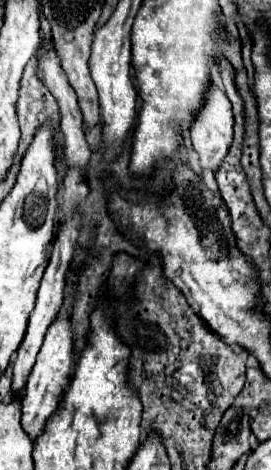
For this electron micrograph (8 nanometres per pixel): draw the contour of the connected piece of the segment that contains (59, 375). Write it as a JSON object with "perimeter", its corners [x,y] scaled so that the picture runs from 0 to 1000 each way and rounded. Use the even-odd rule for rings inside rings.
{"perimeter":[[[221,655],[214,672],[199,677],[199,685],[185,689],[185,698],[170,706],[170,723],[140,749],[140,766],[133,766],[111,800],[103,800],[96,834],[89,834],[89,851],[81,851],[81,911],[96,915],[96,923],[118,936],[155,919],[162,898],[207,872],[221,838],[258,809],[266,779],[273,779],[273,719],[258,715],[258,689],[244,689],[244,664],[229,664],[229,655]]]}

